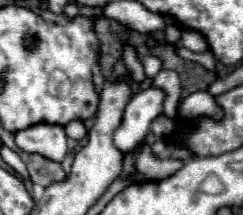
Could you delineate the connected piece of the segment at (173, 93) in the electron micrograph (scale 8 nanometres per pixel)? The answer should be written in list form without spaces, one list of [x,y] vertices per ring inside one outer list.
[[[160,69],[160,73],[152,79],[152,87],[162,89],[166,99],[164,99],[164,115],[166,117],[176,117],[176,107],[180,101],[180,79],[176,71]]]

